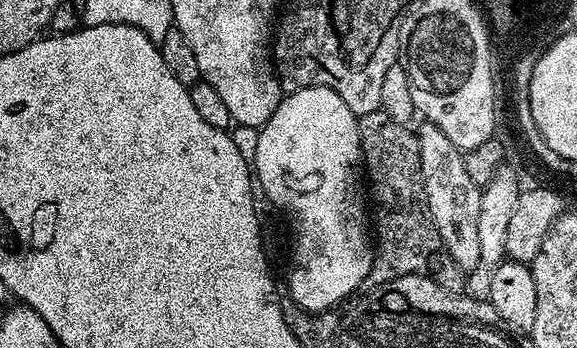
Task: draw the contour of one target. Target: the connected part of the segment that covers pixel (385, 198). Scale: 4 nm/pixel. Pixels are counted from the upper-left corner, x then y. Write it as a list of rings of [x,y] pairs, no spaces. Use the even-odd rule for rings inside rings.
[[[382,111],[360,117],[358,122],[361,161],[365,166],[366,180],[369,182],[369,197],[373,202],[373,225],[375,221],[376,237],[374,240],[377,242],[377,259],[371,262],[371,270],[367,276],[366,284],[374,287],[383,285],[392,277],[398,277],[404,273],[421,273],[424,277],[433,278],[445,289],[458,290],[459,284],[465,277],[464,270],[460,269],[449,255],[447,248],[443,246],[439,232],[435,230],[425,208],[423,176],[419,173],[418,136],[408,126],[389,119],[389,115]]]

